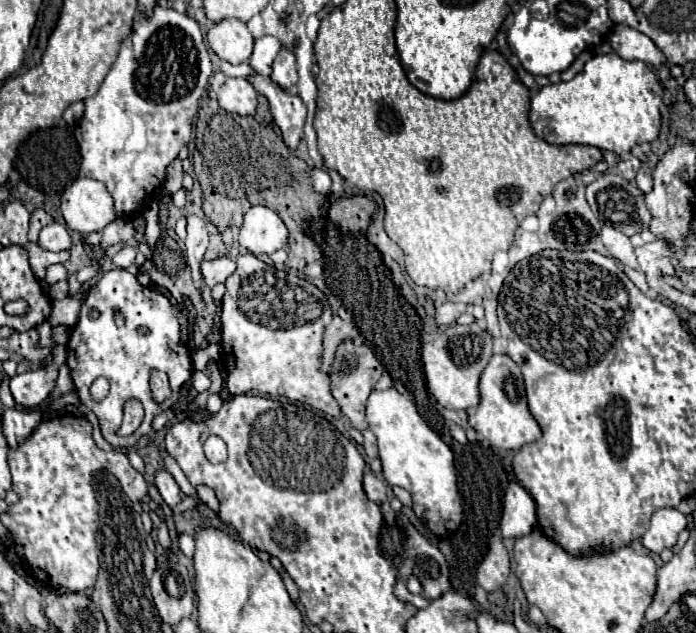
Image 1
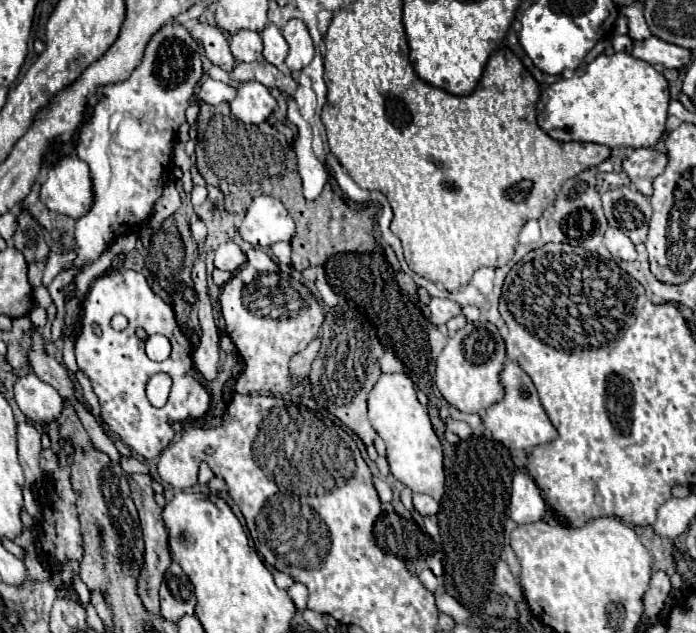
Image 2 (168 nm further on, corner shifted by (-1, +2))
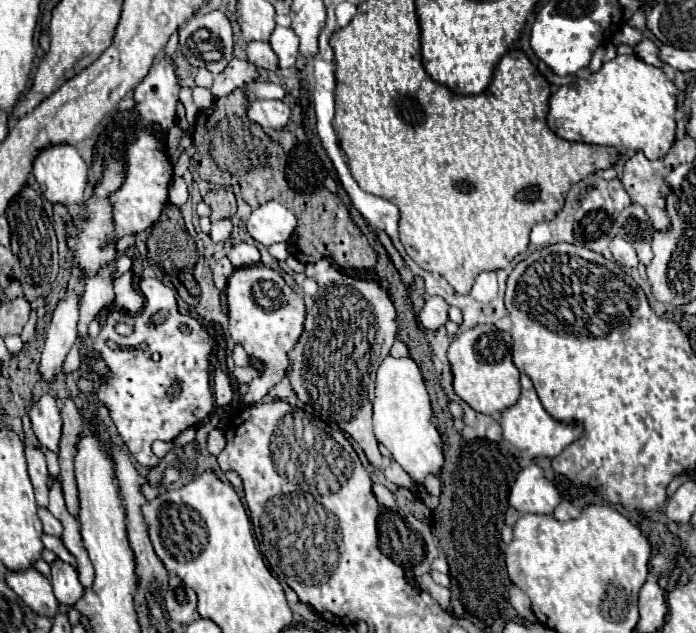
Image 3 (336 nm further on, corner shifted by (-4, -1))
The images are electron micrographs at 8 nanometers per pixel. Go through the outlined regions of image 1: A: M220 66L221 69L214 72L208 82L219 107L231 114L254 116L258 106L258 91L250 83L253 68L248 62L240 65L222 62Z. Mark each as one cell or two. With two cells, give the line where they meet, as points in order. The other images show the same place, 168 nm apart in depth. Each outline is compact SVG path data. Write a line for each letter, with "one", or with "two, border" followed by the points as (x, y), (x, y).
A: two, border (219, 70), (229, 76), (241, 76), (249, 80)

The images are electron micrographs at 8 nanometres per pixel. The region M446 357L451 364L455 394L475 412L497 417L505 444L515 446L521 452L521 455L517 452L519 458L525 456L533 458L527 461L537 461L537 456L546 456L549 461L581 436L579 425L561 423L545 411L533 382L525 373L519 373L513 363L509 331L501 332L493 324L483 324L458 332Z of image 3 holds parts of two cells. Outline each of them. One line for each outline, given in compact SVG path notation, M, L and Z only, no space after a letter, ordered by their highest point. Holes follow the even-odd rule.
M483 324L475 326L471 330L458 332L447 350L447 362L450 365L451 374L453 374L453 388L455 394L461 400L480 414L499 416L502 410L516 404L516 400L521 393L520 373L512 359L512 339L510 332L504 332L495 328L493 324Z
M520 373L520 388L521 393L516 404L502 410L497 416L504 442L515 446L521 452L521 455L517 452L521 459L525 456L525 458L533 458L527 461L537 461L538 459L535 459L537 456L546 456L545 460L549 461L550 458L559 455L563 449L575 442L581 436L582 428L577 424L564 424L554 420L545 411L533 382L525 373Z

